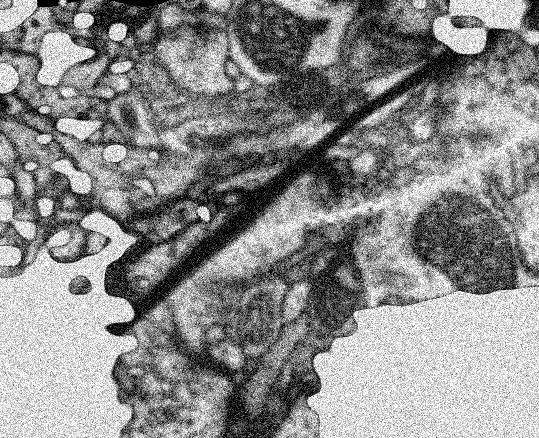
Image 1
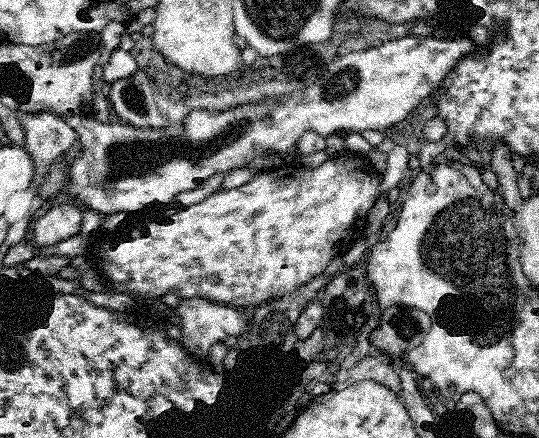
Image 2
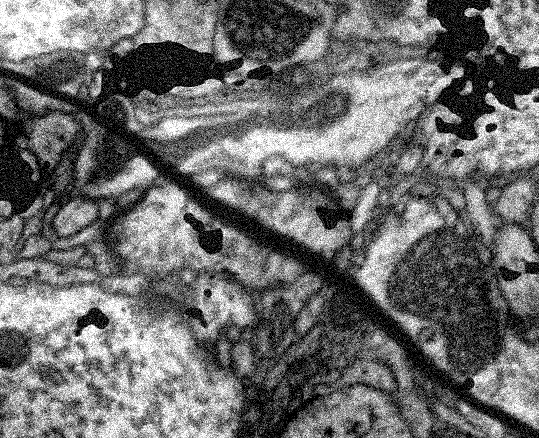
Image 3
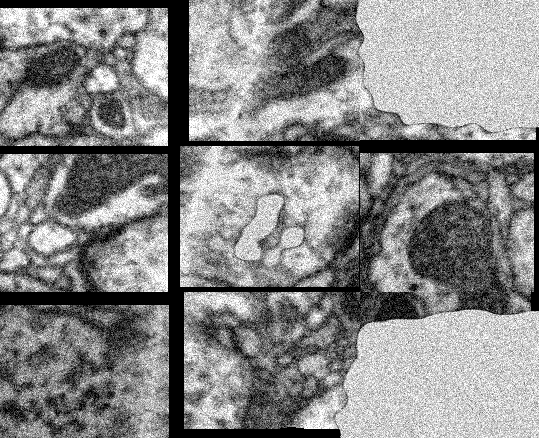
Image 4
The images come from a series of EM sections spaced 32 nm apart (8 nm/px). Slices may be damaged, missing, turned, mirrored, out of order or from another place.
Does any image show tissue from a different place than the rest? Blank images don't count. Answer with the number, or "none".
none

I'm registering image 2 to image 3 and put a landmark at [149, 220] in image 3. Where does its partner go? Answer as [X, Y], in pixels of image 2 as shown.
[135, 248]

